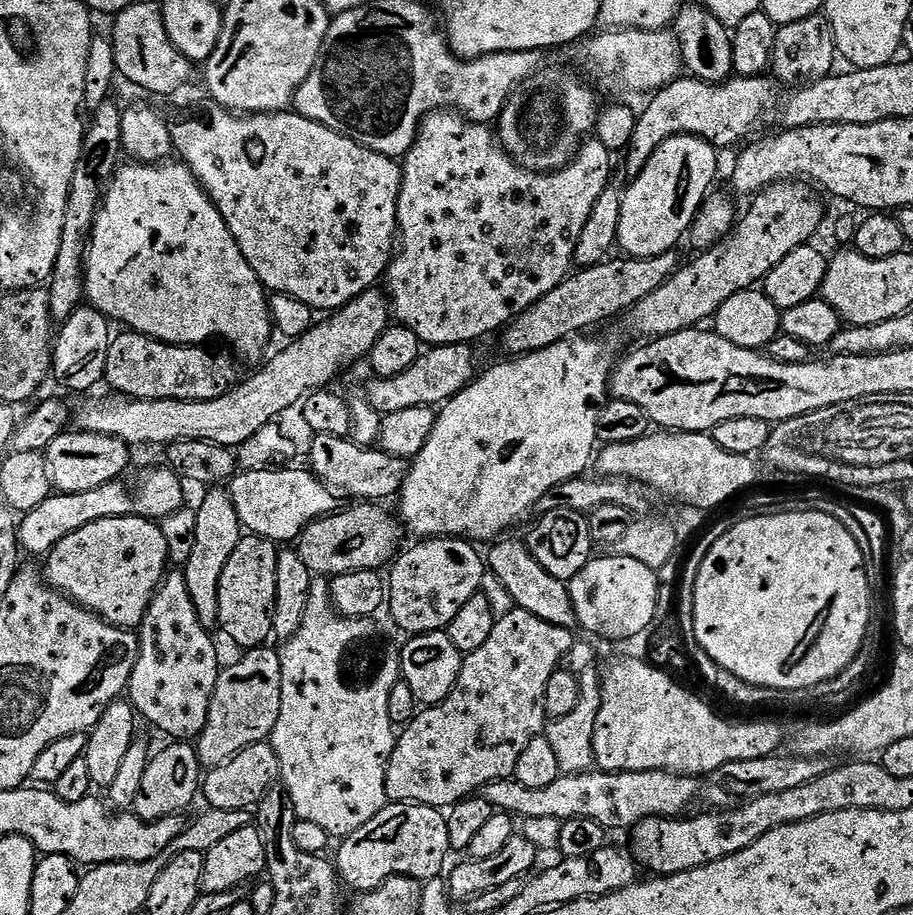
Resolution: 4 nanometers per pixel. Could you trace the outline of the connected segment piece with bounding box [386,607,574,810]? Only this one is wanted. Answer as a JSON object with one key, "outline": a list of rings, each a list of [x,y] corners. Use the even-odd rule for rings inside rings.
{"outline":[[[513,607],[510,614],[497,619],[490,638],[478,650],[463,657],[458,682],[441,704],[417,711],[416,716],[399,733],[386,770],[386,794],[394,804],[425,804],[447,810],[460,800],[479,793],[495,780],[515,777],[518,758],[535,736],[545,731],[544,695],[550,674],[560,667],[563,655],[574,641],[571,628],[554,626],[534,618],[526,610]]]}

